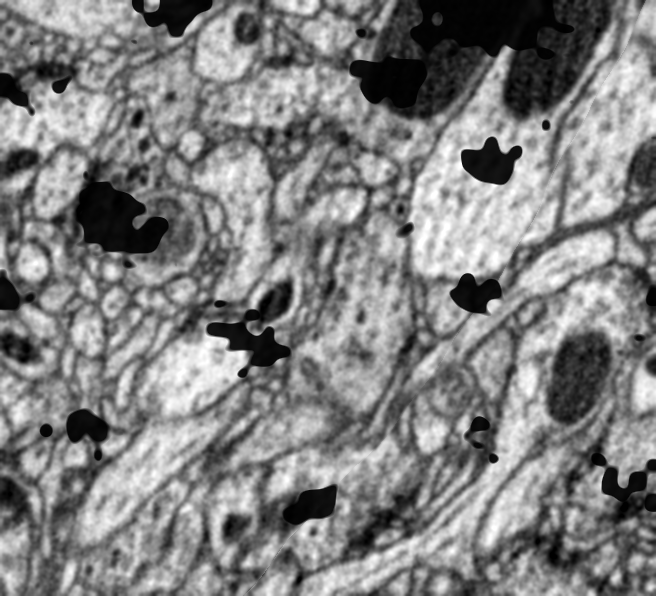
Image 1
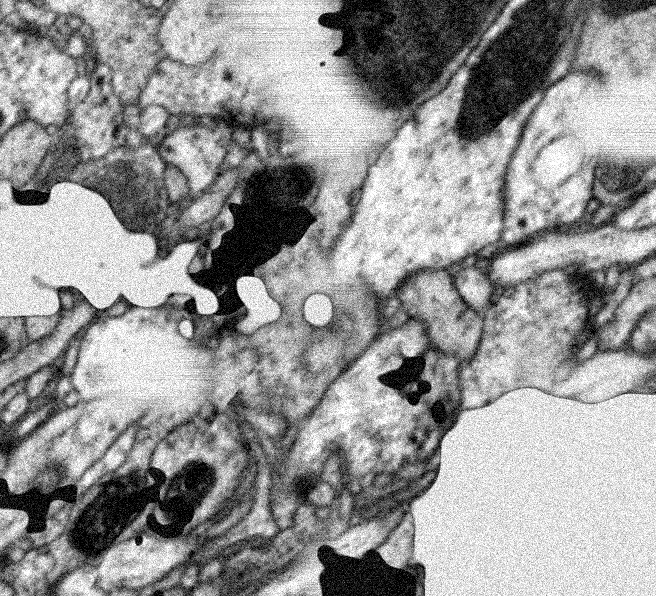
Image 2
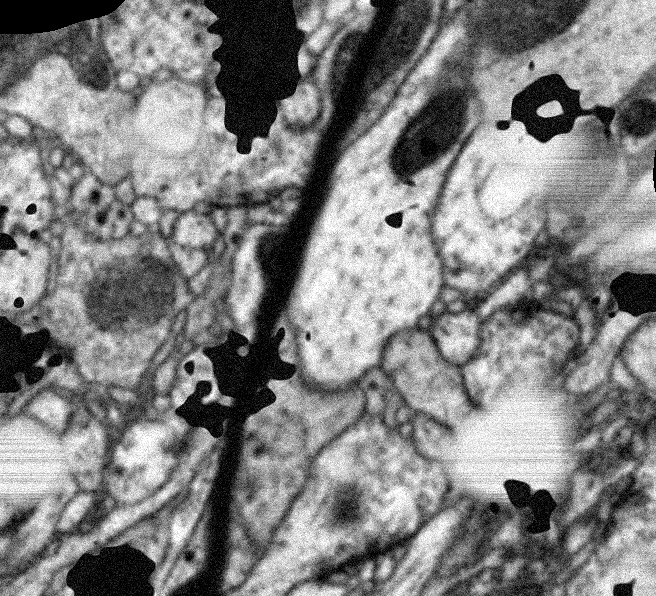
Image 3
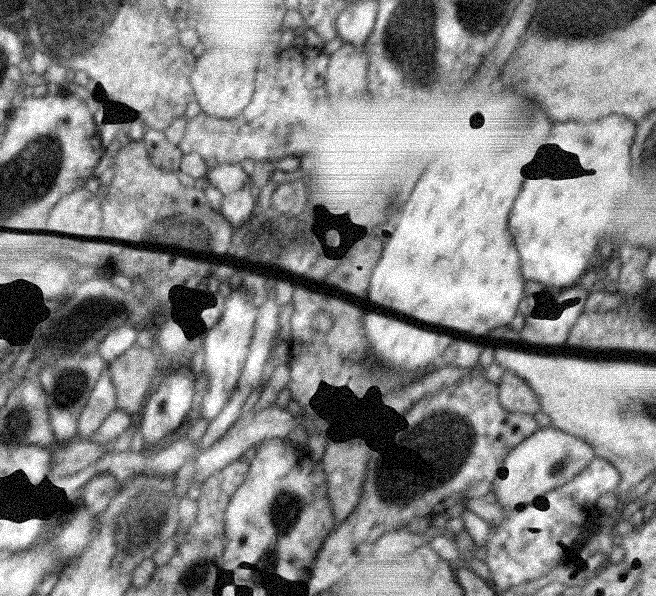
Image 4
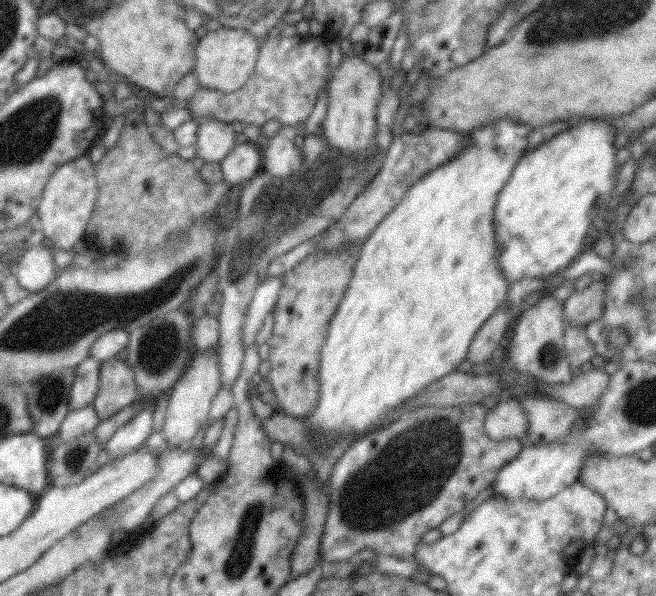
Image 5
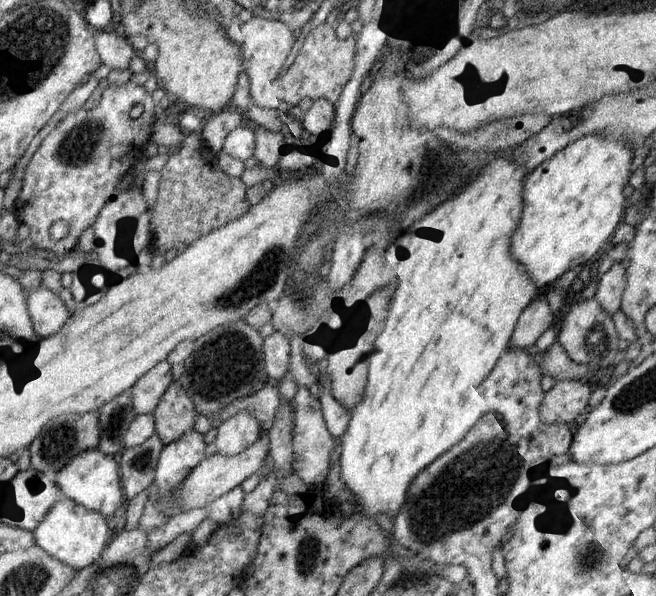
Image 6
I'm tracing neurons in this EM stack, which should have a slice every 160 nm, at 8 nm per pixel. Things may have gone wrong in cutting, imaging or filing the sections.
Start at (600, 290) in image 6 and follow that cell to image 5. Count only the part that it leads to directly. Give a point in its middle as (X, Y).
(582, 308)

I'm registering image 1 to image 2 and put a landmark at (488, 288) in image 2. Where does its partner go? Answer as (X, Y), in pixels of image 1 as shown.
(535, 291)

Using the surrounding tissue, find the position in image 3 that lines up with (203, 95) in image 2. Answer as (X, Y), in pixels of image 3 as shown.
(194, 178)

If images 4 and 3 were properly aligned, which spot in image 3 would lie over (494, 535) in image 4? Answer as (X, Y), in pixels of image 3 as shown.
(423, 589)

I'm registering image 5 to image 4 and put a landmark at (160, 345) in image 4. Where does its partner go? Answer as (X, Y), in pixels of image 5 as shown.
(141, 347)

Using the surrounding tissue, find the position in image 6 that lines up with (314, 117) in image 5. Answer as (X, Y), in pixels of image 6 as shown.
(352, 100)

